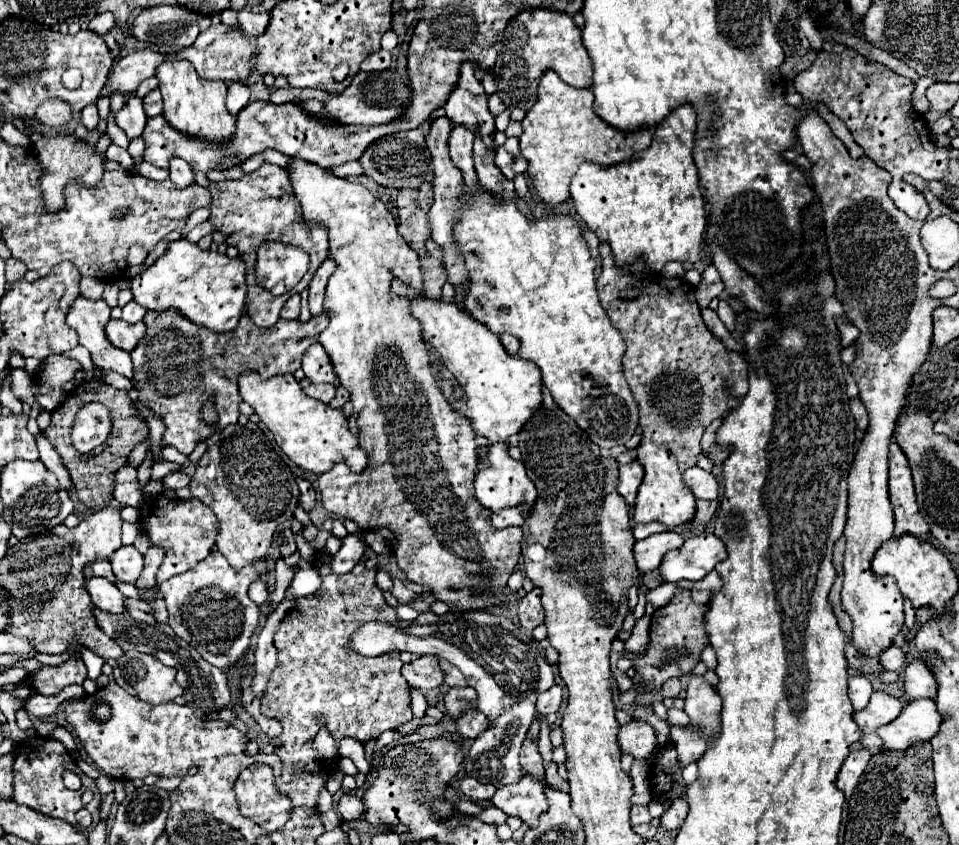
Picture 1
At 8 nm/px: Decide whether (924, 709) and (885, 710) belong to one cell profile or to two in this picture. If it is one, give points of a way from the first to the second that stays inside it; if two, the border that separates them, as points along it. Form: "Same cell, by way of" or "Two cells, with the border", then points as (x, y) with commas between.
Two cells, with the border (883, 749), (883, 740), (877, 735), (878, 728), (896, 720), (905, 708), (905, 703)

